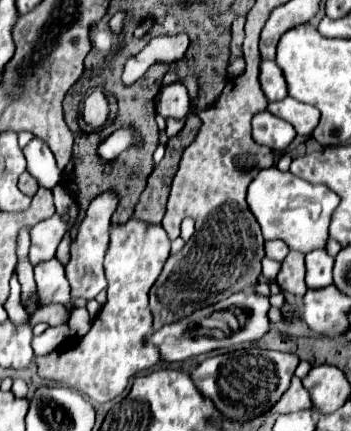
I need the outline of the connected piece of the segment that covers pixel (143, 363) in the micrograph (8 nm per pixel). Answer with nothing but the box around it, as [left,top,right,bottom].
[35,219,171,403]

